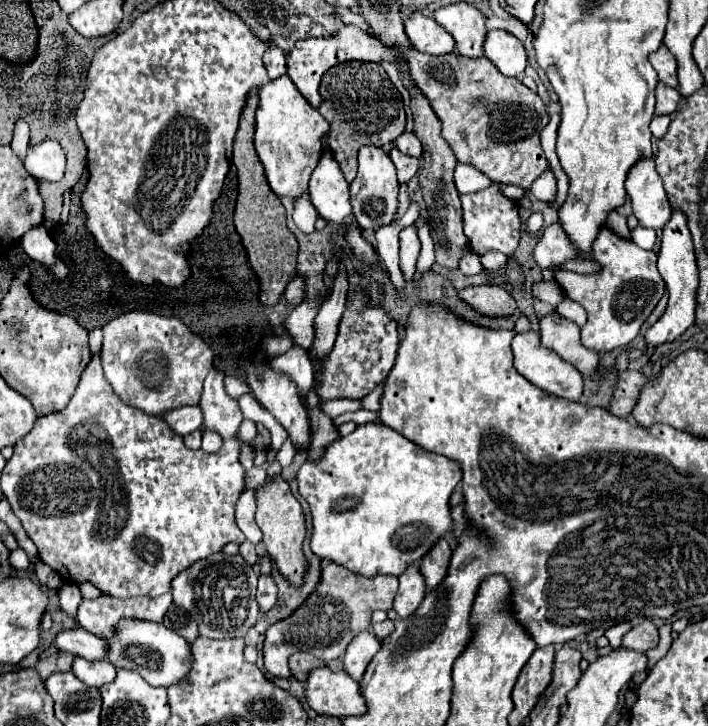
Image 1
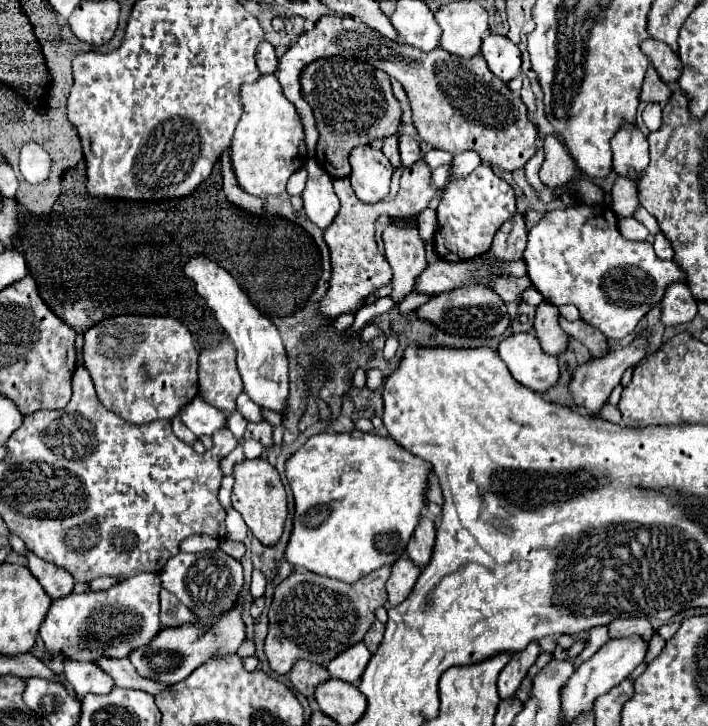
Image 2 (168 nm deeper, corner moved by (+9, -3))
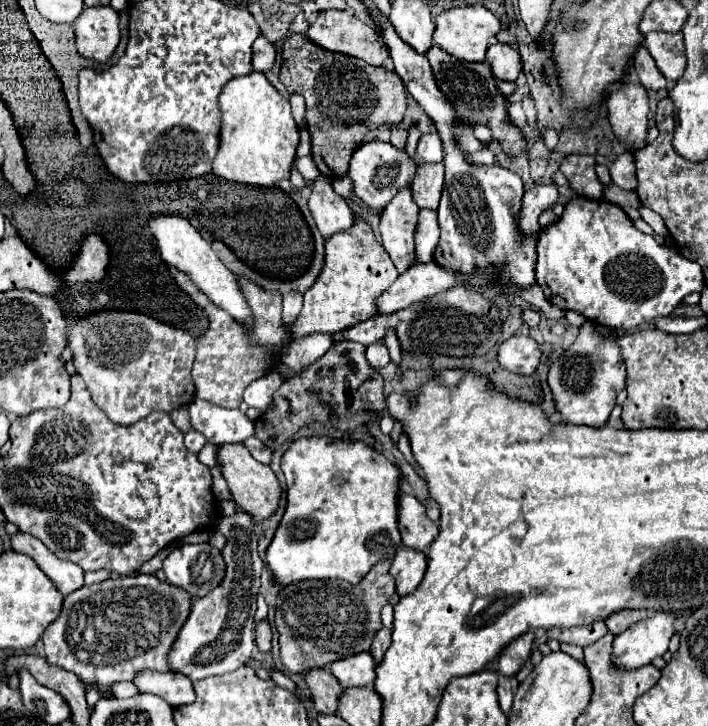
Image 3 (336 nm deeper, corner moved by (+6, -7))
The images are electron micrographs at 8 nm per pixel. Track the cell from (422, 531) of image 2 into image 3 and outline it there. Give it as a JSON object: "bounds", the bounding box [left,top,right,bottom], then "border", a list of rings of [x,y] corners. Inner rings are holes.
{"bounds":[399,494,437,554],"border":[[[407,494],[399,496],[399,530],[403,544],[415,552],[427,554],[437,536],[437,524],[425,514],[425,506]]]}

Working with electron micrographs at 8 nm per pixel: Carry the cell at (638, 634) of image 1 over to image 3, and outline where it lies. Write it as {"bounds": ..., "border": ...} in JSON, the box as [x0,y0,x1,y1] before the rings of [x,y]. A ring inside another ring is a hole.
{"bounds":[605,610,651,634],"border":[[[621,610],[621,612],[615,612],[613,616],[609,616],[605,624],[607,624],[607,628],[609,628],[611,634],[621,634],[631,624],[635,624],[639,620],[645,620],[649,616],[651,616],[649,610]]]}

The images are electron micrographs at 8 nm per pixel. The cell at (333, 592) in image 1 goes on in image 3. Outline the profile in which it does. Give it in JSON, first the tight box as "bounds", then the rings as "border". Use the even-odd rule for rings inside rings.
{"bounds":[275,560,395,674],"border":[[[389,560],[375,564],[357,586],[331,580],[329,588],[329,580],[303,580],[281,588],[275,626],[279,632],[281,662],[291,674],[303,674],[307,668],[327,668],[335,660],[369,650],[375,632],[381,628],[381,610],[395,594],[389,566]]]}

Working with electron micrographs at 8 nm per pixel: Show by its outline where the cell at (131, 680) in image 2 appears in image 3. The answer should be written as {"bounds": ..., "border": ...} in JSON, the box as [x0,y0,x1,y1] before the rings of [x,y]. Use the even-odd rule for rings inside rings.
{"bounds":[133,670,195,706],"border":[[[147,670],[147,672],[137,672],[133,684],[139,688],[139,692],[161,696],[171,706],[191,704],[195,700],[193,682],[183,674]]]}

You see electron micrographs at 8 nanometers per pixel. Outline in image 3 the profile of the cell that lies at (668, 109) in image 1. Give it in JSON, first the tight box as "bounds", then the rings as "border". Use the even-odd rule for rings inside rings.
{"bounds":[635,48,667,92],"border":[[[639,48],[635,54],[635,72],[639,76],[639,82],[643,84],[643,88],[659,92],[667,88],[667,80],[665,76],[659,72],[655,60],[651,58],[651,54],[647,52],[647,48]]]}

